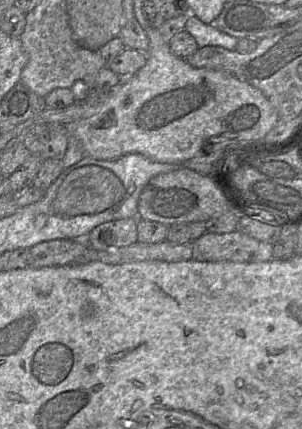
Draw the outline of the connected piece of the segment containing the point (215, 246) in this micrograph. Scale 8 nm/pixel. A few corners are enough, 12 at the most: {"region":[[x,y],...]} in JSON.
{"region":[[241,231],[205,233],[191,244],[197,261],[273,259],[272,243]]}

